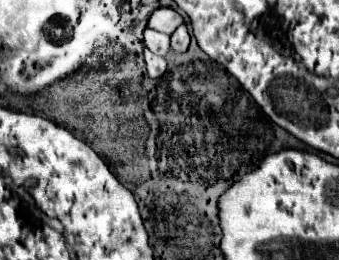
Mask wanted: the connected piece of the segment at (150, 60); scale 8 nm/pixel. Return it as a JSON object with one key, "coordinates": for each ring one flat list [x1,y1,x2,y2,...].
{"coordinates":[[144,49,142,55,144,55,144,63,146,63,148,77,150,79,160,79,166,73,166,59,150,53,150,49]]}

